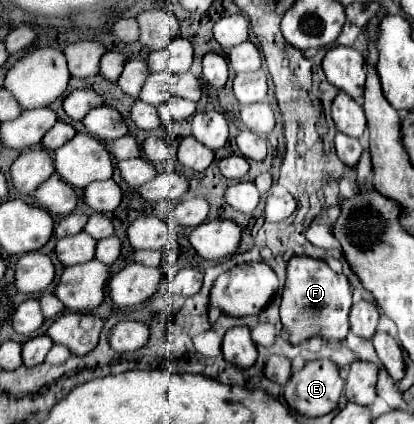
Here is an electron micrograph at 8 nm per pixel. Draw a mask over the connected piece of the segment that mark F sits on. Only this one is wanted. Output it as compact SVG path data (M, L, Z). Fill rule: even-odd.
M293 256L287 264L287 282L281 302L281 324L291 334L291 344L299 344L313 334L321 334L329 342L339 342L349 330L351 284L345 274L333 272L325 260L313 256Z

